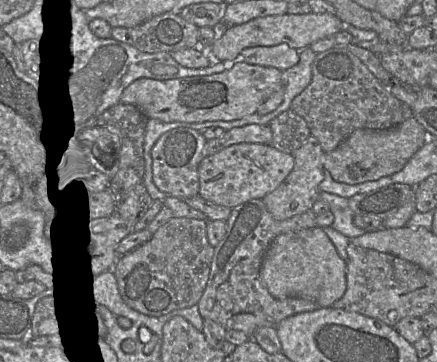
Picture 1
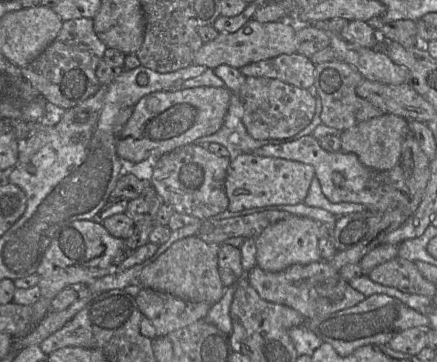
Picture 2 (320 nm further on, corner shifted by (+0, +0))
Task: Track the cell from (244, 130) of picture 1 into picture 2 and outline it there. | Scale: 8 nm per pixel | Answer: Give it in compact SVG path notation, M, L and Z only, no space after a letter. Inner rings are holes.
M312 135L303 136L298 140L283 144L264 145L252 153L258 156L298 161L313 166L323 194L332 203L359 203L365 205L366 210L383 212L397 206L406 206L409 202L409 190L400 163L390 170L379 171L362 164L354 153L324 150L320 146L319 140ZM334 173L343 174L345 177L344 187L335 186Z

